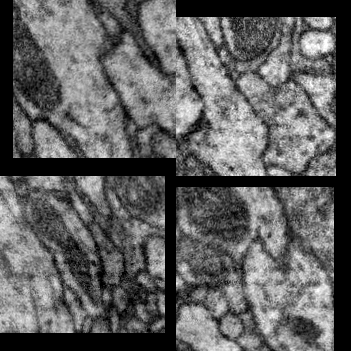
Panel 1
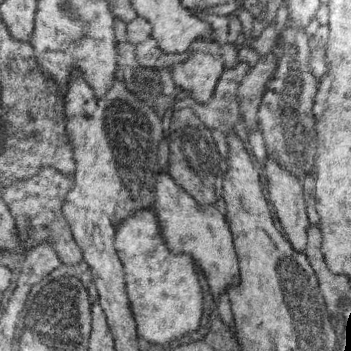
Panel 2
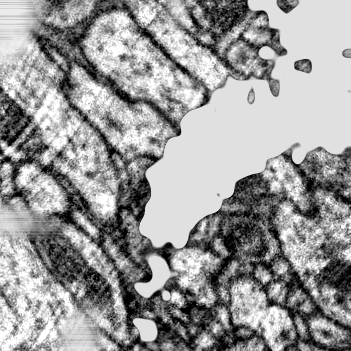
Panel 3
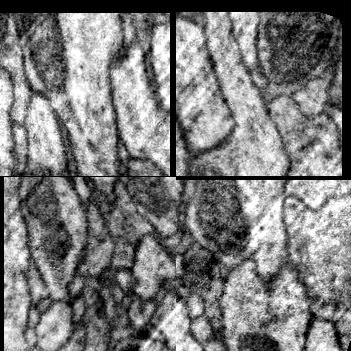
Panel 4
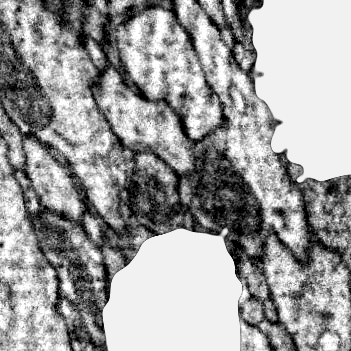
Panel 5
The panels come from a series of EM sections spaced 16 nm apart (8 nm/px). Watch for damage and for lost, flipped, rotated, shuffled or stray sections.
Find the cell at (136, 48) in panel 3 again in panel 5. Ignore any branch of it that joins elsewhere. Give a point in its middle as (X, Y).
(155, 49)

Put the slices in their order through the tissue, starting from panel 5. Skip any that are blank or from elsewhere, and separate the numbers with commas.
5, 2, 1, 4, 3

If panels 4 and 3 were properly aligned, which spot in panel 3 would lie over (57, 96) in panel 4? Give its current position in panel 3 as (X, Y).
(42, 156)

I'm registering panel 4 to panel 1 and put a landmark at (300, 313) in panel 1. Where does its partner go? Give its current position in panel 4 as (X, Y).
(268, 336)

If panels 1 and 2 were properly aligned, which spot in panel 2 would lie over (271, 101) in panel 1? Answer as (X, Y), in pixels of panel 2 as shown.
(52, 233)

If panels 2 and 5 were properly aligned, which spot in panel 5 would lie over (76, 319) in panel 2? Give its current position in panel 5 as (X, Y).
(239, 6)

